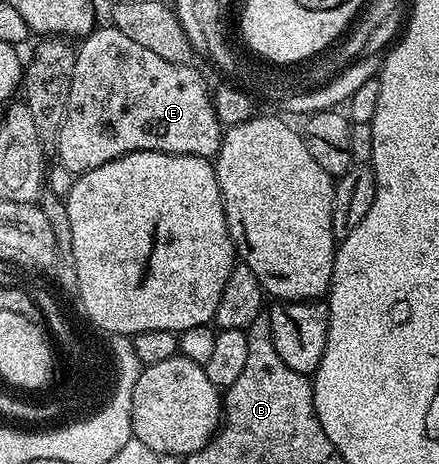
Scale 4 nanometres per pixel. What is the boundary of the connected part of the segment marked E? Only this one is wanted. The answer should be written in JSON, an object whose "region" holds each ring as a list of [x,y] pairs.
{"region":[[[96,27],[78,42],[75,66],[73,67],[72,87],[69,92],[68,110],[65,111],[64,123],[60,129],[57,161],[70,171],[72,175],[88,173],[93,167],[101,167],[118,157],[124,157],[126,153],[137,151],[157,151],[158,153],[184,153],[190,157],[214,158],[223,143],[224,126],[219,124],[219,116],[215,110],[212,90],[207,90],[207,81],[195,70],[194,64],[182,65],[181,63],[168,63],[161,59],[154,51],[149,51],[139,44],[133,43],[126,35],[121,35],[114,27]]]}

